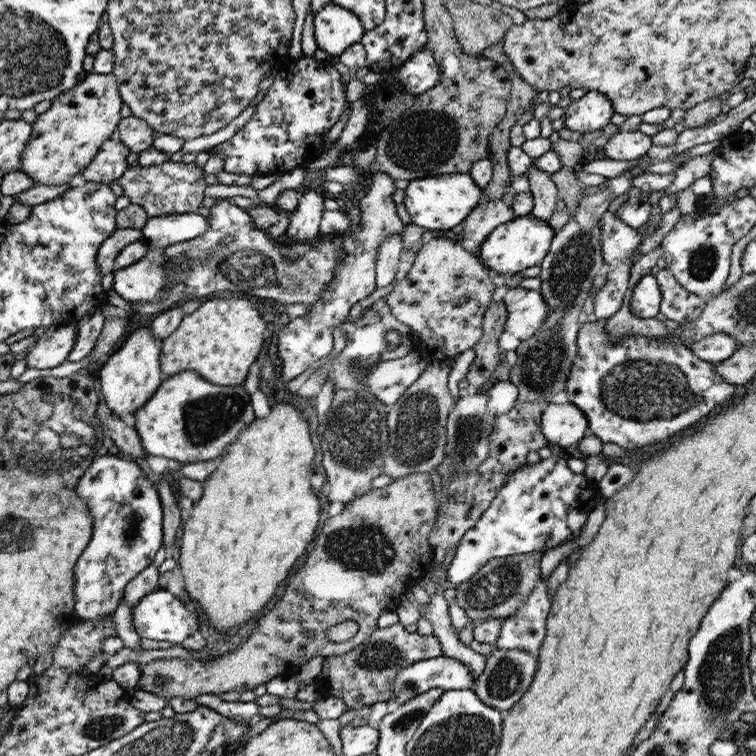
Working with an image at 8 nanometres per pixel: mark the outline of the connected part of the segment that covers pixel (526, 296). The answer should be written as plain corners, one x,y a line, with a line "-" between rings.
523,287
508,289
503,297
508,309
502,336
498,338
501,352
515,351
523,344
522,340
532,338
550,314
550,307
542,291
528,290

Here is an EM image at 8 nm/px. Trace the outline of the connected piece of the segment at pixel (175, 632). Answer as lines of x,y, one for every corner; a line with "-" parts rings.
166,590
144,596
132,610
134,627
142,638
176,644
200,630
200,616
190,614
179,596

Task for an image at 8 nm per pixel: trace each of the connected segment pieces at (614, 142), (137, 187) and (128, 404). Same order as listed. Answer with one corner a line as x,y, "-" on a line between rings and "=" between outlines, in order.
621,132
609,138
609,143
604,146
606,159
634,160
645,156
652,148
652,138
636,132
=
168,160
156,166
129,167
115,183
122,187
123,194
130,198
131,204
138,204
147,210
150,218
168,214
194,213
202,206
204,198
204,180
202,168
198,170
196,162
184,163
=
137,327
130,331
121,348
108,358
102,369
99,370
99,379
102,380
106,409
122,418
124,414
133,414
142,408
154,396
154,392
163,384
162,369
163,341
152,334
151,327

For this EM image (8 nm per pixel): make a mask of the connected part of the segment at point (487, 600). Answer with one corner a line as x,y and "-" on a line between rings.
543,552
521,553
494,558
468,580
467,584
453,587
457,590
455,601
473,622
488,618
504,618
514,615
528,599
541,578
540,564

